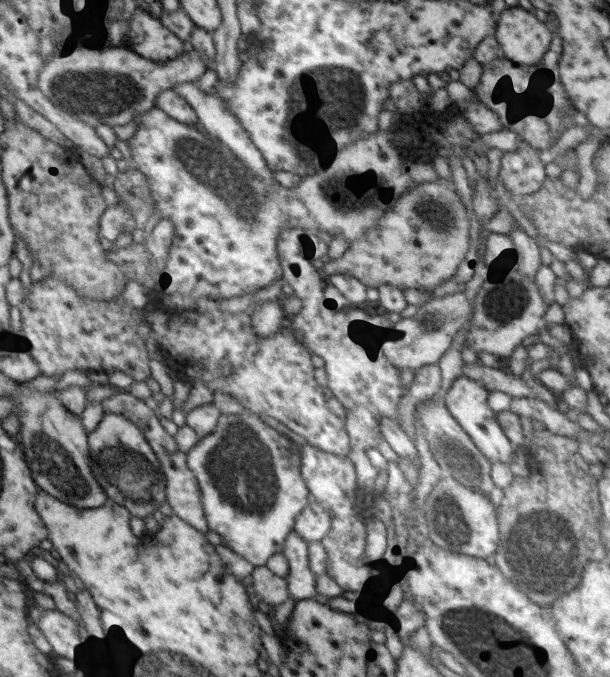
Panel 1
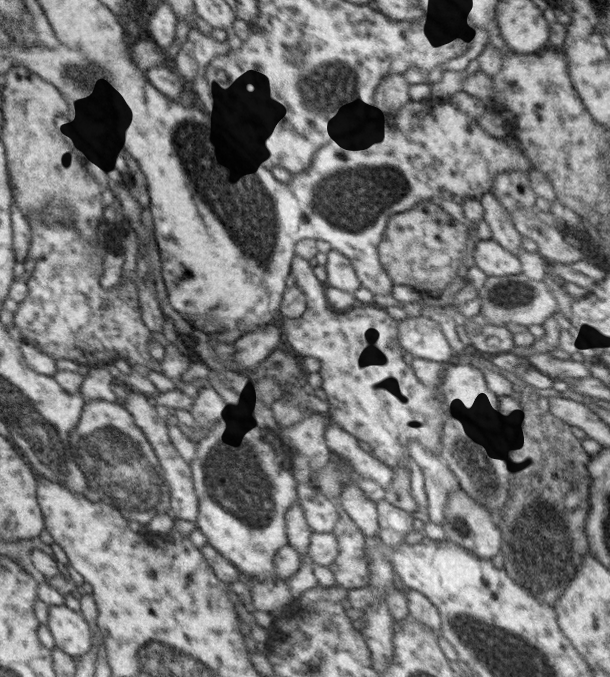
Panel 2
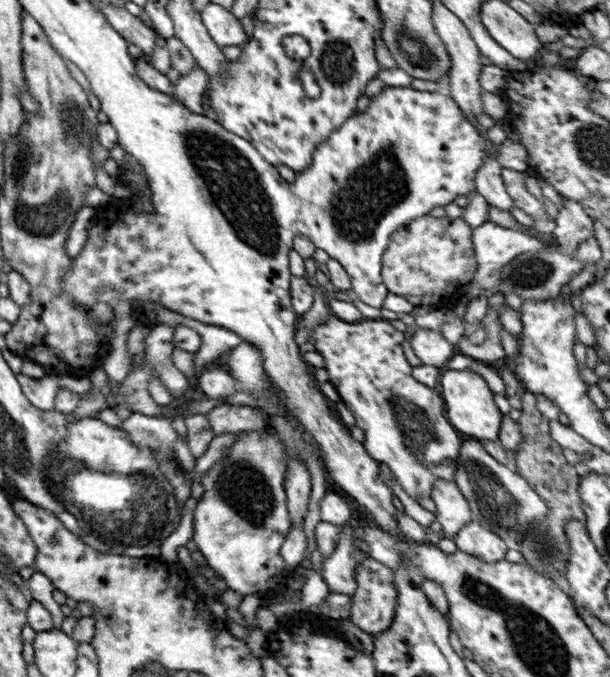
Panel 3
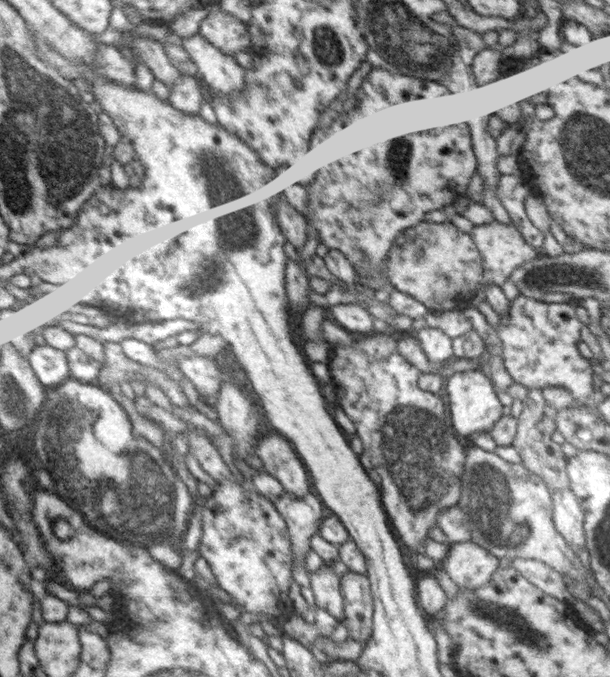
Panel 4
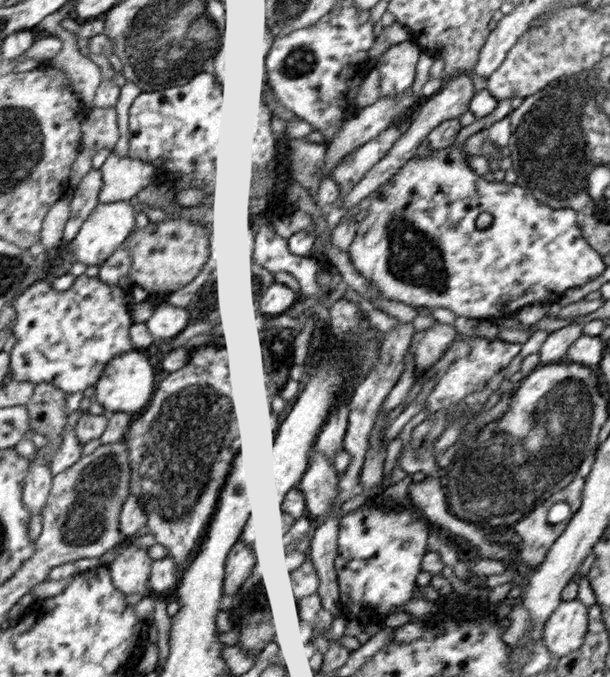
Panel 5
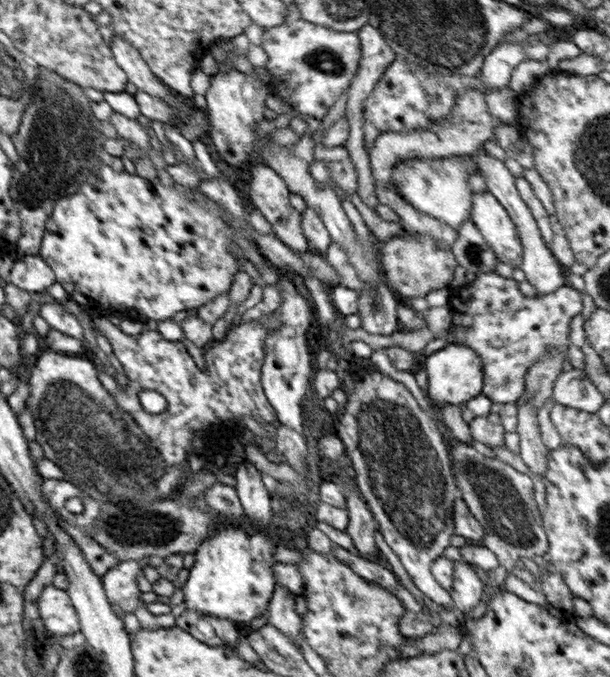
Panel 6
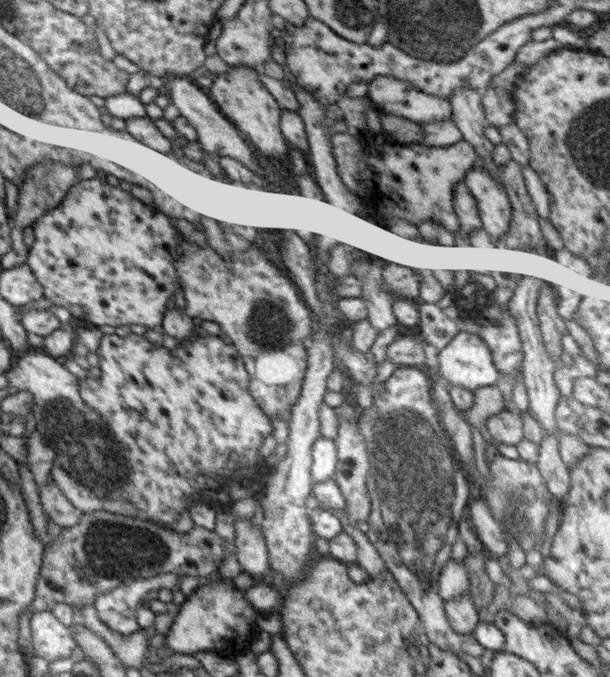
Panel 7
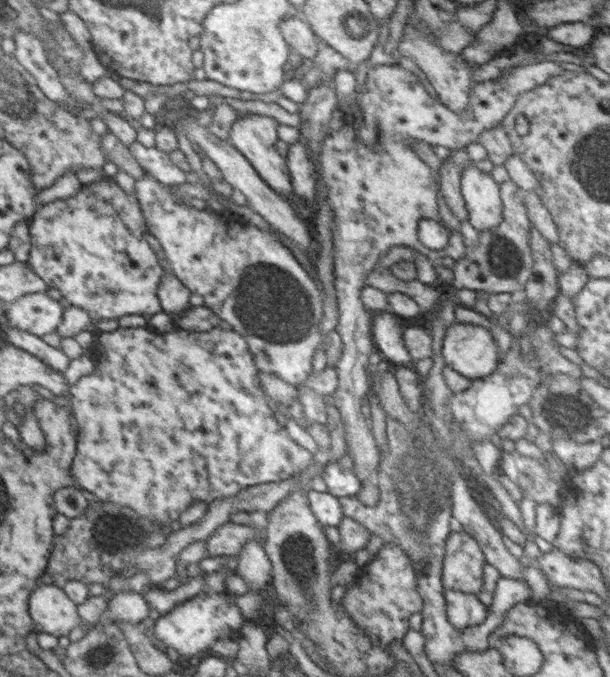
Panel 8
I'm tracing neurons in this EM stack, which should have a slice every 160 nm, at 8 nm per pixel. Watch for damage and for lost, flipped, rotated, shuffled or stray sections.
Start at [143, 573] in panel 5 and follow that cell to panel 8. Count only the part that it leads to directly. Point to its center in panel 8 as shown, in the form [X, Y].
[464, 610]

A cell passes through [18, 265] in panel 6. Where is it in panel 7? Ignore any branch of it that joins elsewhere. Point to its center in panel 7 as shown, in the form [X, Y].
[18, 286]

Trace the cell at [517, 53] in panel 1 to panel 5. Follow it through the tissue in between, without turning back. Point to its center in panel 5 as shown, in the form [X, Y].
[92, 4]

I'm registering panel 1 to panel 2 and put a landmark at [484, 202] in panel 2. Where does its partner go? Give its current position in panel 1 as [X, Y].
[488, 192]

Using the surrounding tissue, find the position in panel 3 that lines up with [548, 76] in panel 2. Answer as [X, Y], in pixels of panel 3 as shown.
[544, 92]

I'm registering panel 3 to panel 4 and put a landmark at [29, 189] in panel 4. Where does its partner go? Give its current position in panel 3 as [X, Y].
[27, 199]

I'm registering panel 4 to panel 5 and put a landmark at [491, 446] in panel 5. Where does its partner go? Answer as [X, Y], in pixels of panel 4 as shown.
[132, 453]

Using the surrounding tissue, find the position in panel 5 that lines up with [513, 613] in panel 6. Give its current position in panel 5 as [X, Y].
[88, 607]

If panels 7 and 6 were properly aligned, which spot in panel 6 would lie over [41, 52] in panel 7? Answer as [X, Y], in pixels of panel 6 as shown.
[31, 41]

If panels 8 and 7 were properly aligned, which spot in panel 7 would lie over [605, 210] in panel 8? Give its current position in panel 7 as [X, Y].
[609, 197]

